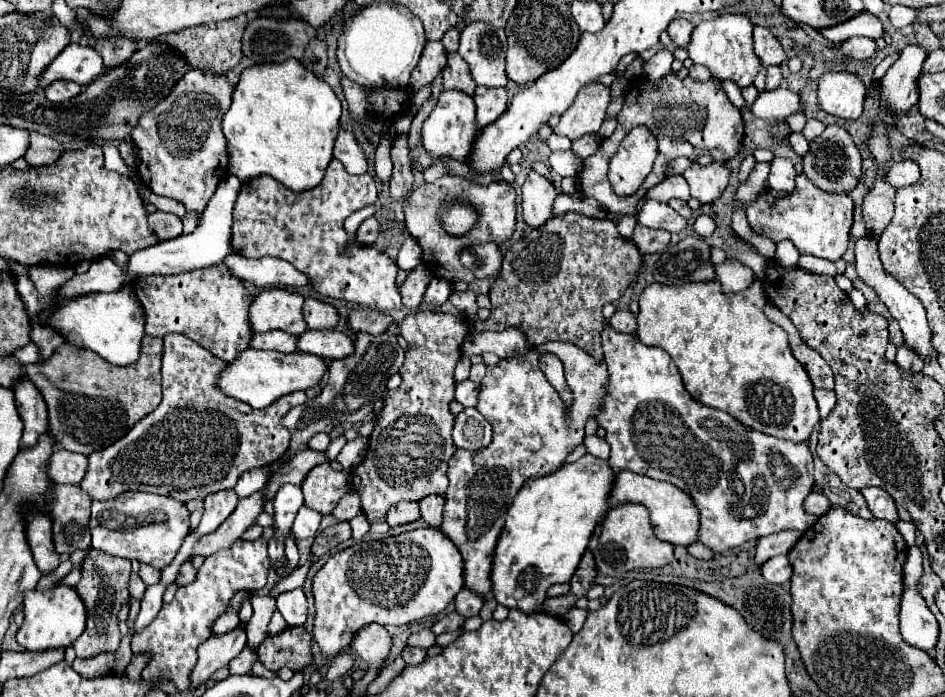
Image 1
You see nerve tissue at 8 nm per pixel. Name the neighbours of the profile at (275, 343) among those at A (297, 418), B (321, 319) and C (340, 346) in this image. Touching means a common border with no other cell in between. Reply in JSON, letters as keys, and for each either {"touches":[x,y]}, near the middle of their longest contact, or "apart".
{"A":"apart","B":"apart","C":{"touches":[294,344]}}

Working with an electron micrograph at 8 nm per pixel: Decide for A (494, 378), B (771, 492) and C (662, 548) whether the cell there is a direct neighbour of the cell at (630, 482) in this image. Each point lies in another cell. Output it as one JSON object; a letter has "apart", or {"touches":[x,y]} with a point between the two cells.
{"A":"apart","B":{"touches":[676,487]},"C":{"touches":[649,519]}}

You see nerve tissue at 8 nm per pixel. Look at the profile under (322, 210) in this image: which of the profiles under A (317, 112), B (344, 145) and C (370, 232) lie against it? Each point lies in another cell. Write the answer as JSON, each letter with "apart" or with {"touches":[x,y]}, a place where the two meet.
{"A":{"touches":[286,186]},"B":{"touches":[345,168]},"C":{"touches":[361,243]}}

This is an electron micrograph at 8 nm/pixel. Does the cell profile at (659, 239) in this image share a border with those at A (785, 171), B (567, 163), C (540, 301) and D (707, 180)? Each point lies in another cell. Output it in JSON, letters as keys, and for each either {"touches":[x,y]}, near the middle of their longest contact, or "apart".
{"A":"apart","B":"apart","C":{"touches":[636,246]},"D":"apart"}

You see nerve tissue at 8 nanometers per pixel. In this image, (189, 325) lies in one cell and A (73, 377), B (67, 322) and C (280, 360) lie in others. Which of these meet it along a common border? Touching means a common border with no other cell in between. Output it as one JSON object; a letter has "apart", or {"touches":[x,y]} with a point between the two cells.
{"A":{"touches":[153,336]},"B":{"touches":[141,306]},"C":{"touches":[239,354]}}

